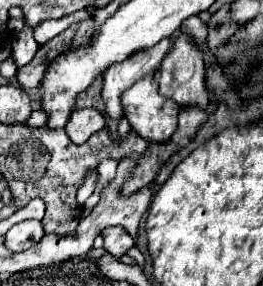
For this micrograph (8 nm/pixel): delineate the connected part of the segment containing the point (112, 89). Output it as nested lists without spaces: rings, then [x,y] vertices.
[[[173,37],[159,41],[155,47],[149,47],[147,51],[137,51],[135,55],[129,55],[123,63],[115,63],[115,67],[109,67],[103,75],[105,85],[101,91],[101,99],[105,103],[105,111],[111,119],[121,121],[123,117],[123,105],[121,95],[127,87],[131,87],[137,79],[147,77],[149,73],[155,73],[159,69],[159,63],[167,57],[167,51],[173,47]]]

